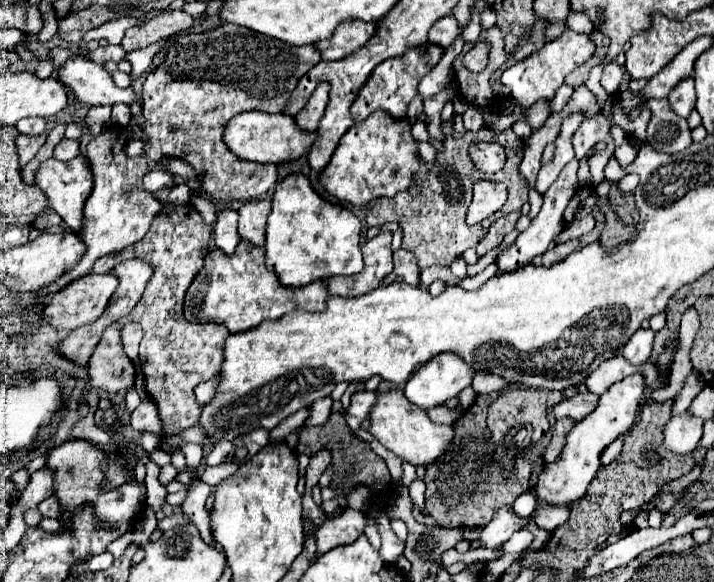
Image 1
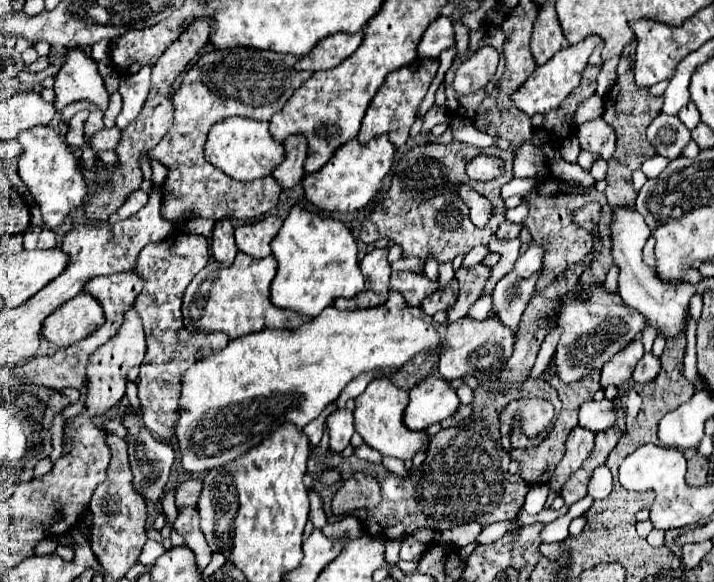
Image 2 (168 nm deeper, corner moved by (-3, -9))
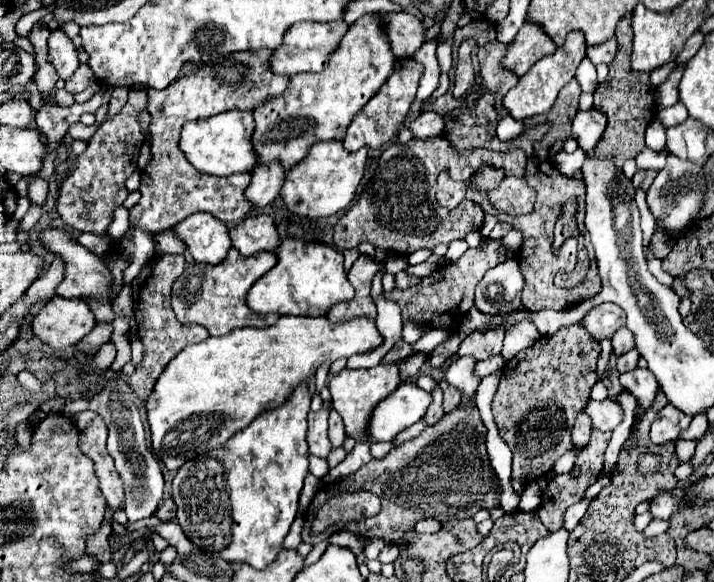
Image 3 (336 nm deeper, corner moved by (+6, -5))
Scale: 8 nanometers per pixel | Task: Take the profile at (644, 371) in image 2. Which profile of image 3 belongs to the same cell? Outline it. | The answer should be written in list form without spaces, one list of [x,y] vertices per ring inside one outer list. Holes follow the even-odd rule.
[[[636,367],[628,373],[622,373],[620,383],[626,391],[630,391],[638,399],[640,409],[646,409],[648,405],[652,405],[656,393],[660,389],[656,377],[652,377],[652,371],[650,369],[640,369],[640,367]]]

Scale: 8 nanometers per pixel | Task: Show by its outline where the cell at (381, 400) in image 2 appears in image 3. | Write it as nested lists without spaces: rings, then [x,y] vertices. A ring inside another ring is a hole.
[[[376,365],[372,369],[342,369],[338,377],[334,377],[330,381],[330,393],[332,393],[332,405],[334,409],[340,413],[344,427],[346,427],[346,435],[350,435],[354,441],[370,441],[368,437],[368,425],[370,425],[370,417],[372,411],[376,409],[376,405],[380,403],[380,399],[384,397],[382,391],[396,391],[396,387],[400,385],[400,373],[398,373],[398,365]]]

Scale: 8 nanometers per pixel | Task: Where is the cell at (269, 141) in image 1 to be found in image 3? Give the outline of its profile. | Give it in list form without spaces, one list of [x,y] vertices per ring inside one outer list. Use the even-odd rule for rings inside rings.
[[[224,111],[220,115],[190,121],[182,129],[180,149],[184,151],[186,159],[202,173],[228,177],[234,173],[248,173],[258,165],[258,155],[252,149],[252,133],[254,133],[254,115],[252,111]]]

